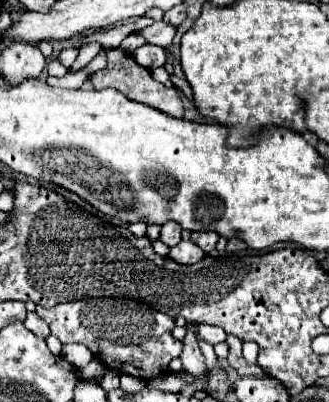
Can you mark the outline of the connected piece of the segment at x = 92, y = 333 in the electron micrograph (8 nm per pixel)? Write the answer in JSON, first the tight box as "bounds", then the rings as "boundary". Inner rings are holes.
{"bounds":[36,298,182,380],"boundary":[[[92,298],[62,302],[52,308],[36,306],[36,314],[48,322],[50,332],[62,342],[84,344],[100,362],[122,374],[152,380],[168,370],[172,358],[180,356],[182,342],[174,340],[170,330],[174,320],[150,306],[126,298]]]}

